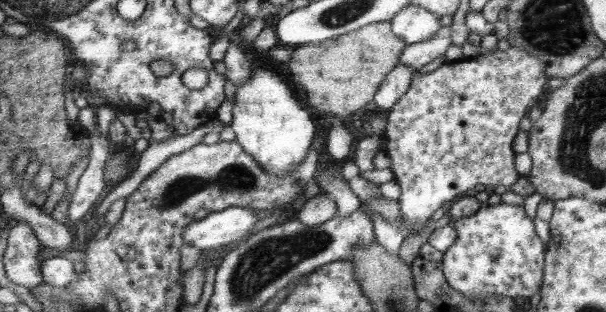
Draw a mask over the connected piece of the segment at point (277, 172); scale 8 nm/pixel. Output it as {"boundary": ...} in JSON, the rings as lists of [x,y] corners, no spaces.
{"boundary":[[[261,58],[255,60],[257,67],[251,68],[251,77],[240,86],[231,87],[232,120],[228,126],[234,133],[233,140],[258,163],[263,173],[281,177],[294,172],[307,154],[315,126],[289,86],[271,68],[261,68]]]}

